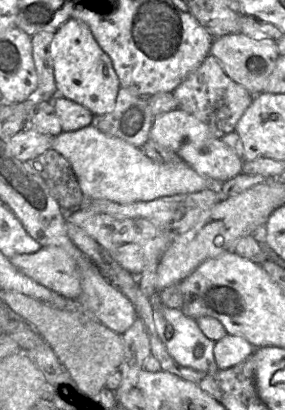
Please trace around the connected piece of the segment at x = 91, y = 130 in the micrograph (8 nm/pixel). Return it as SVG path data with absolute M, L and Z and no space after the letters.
M93 126L54 137L52 149L70 163L85 199L105 199L120 204L150 201L175 194L217 189L222 183L199 175L186 162L158 164L139 148L106 135Z

